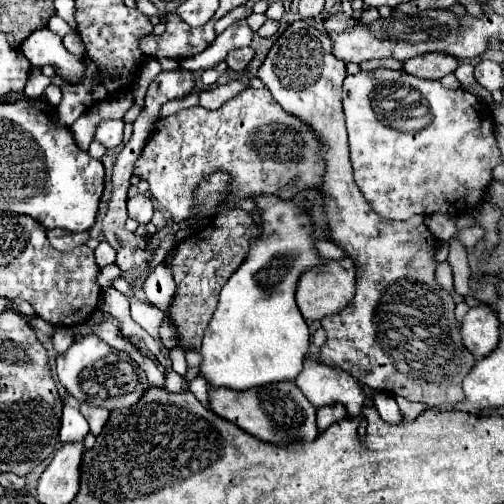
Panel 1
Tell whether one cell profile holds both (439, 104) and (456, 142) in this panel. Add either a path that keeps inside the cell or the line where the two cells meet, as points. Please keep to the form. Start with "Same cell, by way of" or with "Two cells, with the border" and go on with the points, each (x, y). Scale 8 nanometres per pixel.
Same cell, by way of (442, 124)

